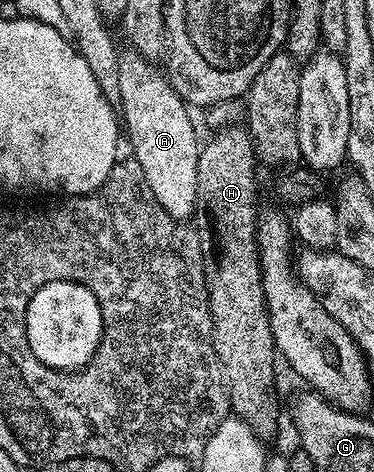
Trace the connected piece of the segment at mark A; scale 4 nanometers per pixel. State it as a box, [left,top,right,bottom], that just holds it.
[119,49,199,221]

